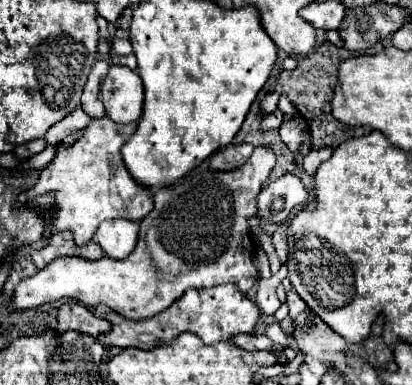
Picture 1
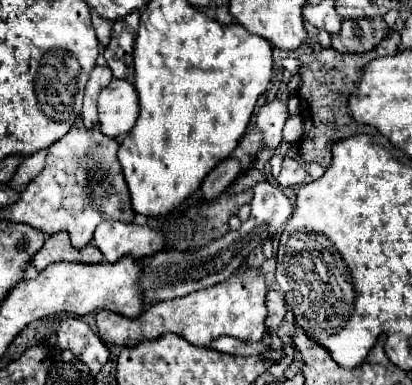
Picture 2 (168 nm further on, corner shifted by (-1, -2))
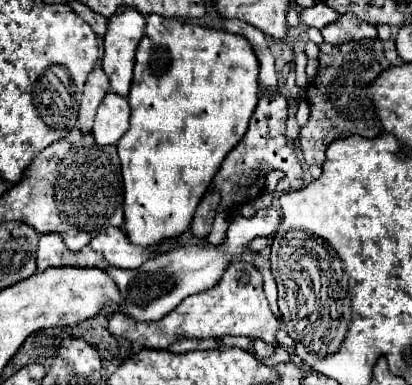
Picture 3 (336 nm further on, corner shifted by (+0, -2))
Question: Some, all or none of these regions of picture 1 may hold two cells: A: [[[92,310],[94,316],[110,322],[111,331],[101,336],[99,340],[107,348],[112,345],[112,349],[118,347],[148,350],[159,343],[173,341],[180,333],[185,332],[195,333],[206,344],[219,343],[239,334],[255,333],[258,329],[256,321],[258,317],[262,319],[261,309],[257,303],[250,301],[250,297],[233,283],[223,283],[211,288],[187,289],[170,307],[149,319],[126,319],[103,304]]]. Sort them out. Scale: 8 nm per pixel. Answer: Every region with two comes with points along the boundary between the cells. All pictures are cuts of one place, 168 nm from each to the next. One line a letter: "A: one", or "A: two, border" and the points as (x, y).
A: one

